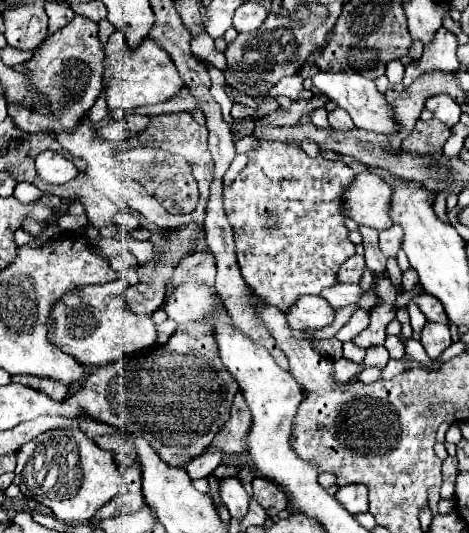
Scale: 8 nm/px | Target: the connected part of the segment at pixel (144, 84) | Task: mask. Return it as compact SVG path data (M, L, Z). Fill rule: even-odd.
M146 38L136 48L126 48L120 56L110 56L110 48L106 48L106 104L114 110L132 110L138 106L164 102L180 92L184 80L176 72L176 66L170 54L152 38Z

